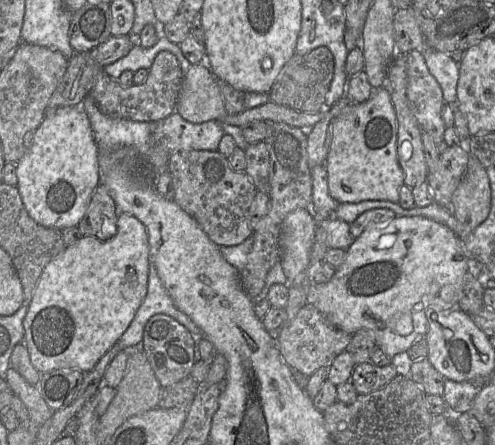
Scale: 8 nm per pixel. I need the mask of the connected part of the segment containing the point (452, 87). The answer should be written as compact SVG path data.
M426 47L422 51L430 74L441 87L445 103L457 104L459 64L448 54Z

